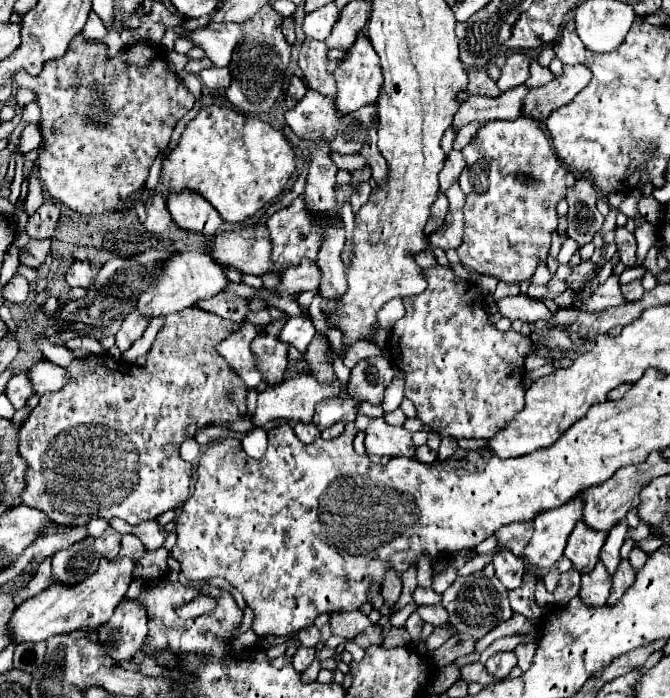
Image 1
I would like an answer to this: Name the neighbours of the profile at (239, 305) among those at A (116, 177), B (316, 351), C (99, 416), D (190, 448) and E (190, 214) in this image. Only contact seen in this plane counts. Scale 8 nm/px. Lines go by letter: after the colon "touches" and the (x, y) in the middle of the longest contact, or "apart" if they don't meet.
A: apart
B: apart
C: touches (219, 315)
D: apart
E: apart

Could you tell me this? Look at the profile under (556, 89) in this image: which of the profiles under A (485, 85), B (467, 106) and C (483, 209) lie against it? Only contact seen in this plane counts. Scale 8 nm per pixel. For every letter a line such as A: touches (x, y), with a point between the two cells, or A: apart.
A: apart
B: touches (524, 102)
C: touches (534, 117)

